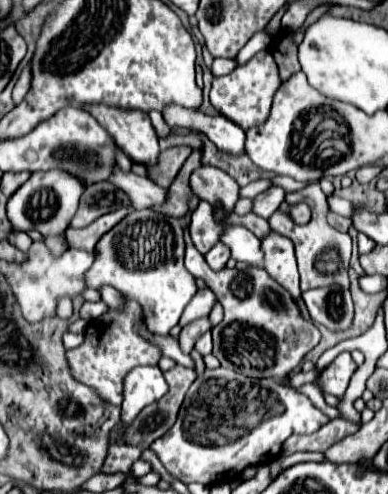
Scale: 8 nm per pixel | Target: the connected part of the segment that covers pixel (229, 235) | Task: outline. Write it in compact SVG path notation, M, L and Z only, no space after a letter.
M228 227L224 229L222 243L226 243L232 251L232 257L236 261L244 261L250 267L262 267L264 253L260 247L260 239L248 231L246 227Z

